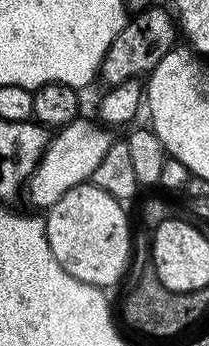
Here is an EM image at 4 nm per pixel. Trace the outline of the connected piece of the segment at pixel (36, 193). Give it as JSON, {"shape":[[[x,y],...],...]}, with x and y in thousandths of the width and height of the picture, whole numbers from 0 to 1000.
{"shape":[[[450,344],[435,347],[354,347],[344,358],[316,358],[306,370],[278,373],[230,402],[225,428],[120,535],[120,566],[134,566],[191,607],[254,598],[273,572],[349,549],[349,538],[421,529],[445,491],[464,491],[469,474],[483,471],[483,457],[522,445],[522,422],[541,413],[536,384],[498,361]]]}

